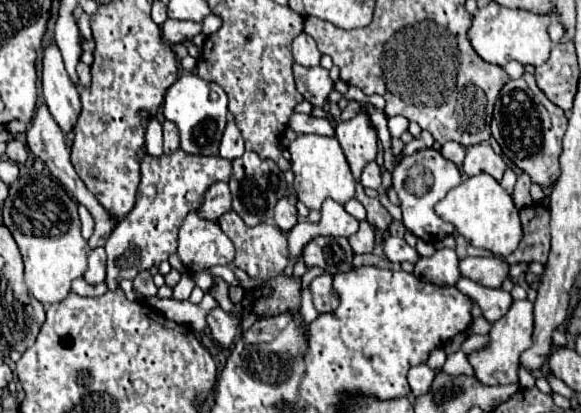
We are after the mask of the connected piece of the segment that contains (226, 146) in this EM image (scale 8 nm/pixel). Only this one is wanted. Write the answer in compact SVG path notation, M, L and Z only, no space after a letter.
M230 117L224 137L222 137L222 143L220 143L220 157L232 161L232 159L240 157L242 153L244 153L244 141L242 141L240 129L236 127L236 121Z

